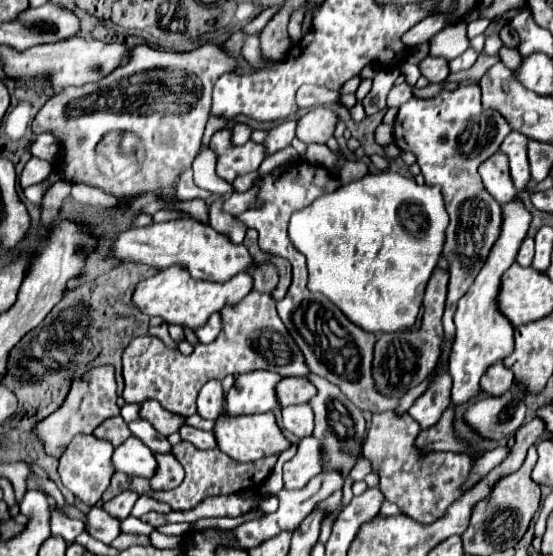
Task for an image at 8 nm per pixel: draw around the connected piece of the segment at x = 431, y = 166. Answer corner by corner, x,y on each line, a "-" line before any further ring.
462,84
454,92
440,92
434,98
410,98
396,116
396,146
412,152
420,166
426,184
438,184
450,214
446,230
444,258
448,260
448,298
444,312
444,340
454,336
454,312
458,300
478,276
494,240
500,234
502,210
500,204
484,190
478,166
498,152
502,140
510,134
510,124
500,112
484,110
480,104
480,88

